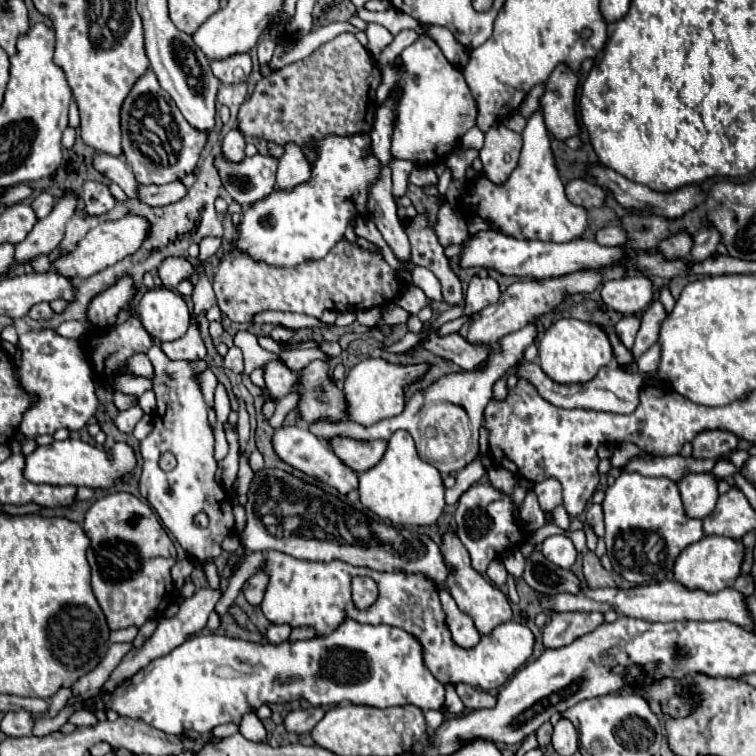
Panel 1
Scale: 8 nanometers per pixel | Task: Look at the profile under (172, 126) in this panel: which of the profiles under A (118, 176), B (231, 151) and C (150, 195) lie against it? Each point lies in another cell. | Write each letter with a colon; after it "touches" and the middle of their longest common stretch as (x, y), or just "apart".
A: touches (131, 169)
B: apart
C: touches (160, 184)

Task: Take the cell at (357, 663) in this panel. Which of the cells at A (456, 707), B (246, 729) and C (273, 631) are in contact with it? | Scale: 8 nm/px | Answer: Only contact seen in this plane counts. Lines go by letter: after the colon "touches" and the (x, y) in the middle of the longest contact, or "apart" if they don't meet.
A: touches (444, 697)
B: touches (243, 715)
C: touches (275, 642)

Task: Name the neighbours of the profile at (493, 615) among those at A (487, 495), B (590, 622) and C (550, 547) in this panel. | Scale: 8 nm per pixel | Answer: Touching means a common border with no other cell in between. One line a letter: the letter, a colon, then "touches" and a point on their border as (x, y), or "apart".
A: touches (468, 554)
B: apart
C: apart

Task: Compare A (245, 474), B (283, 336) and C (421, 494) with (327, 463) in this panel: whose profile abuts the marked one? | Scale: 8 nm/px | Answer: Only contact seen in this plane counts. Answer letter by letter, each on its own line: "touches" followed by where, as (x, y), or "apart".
A: apart
B: apart
C: touches (357, 481)

